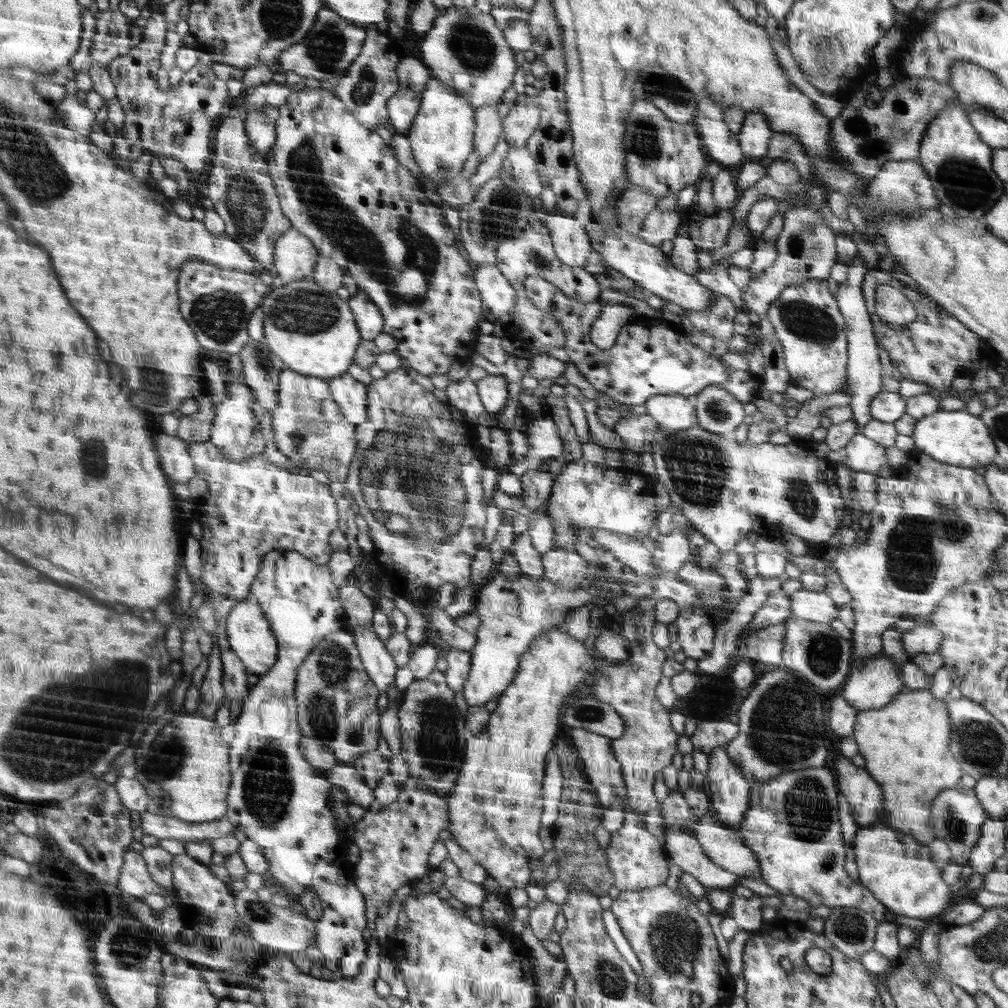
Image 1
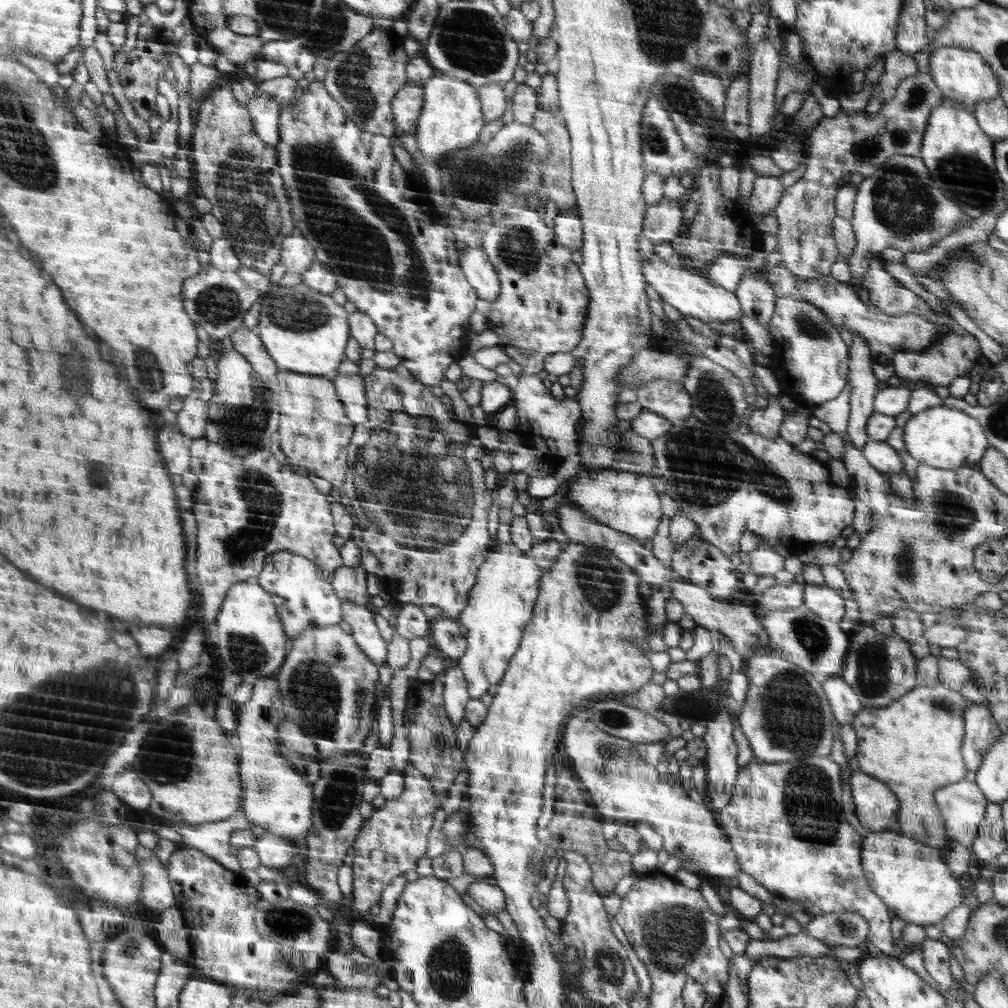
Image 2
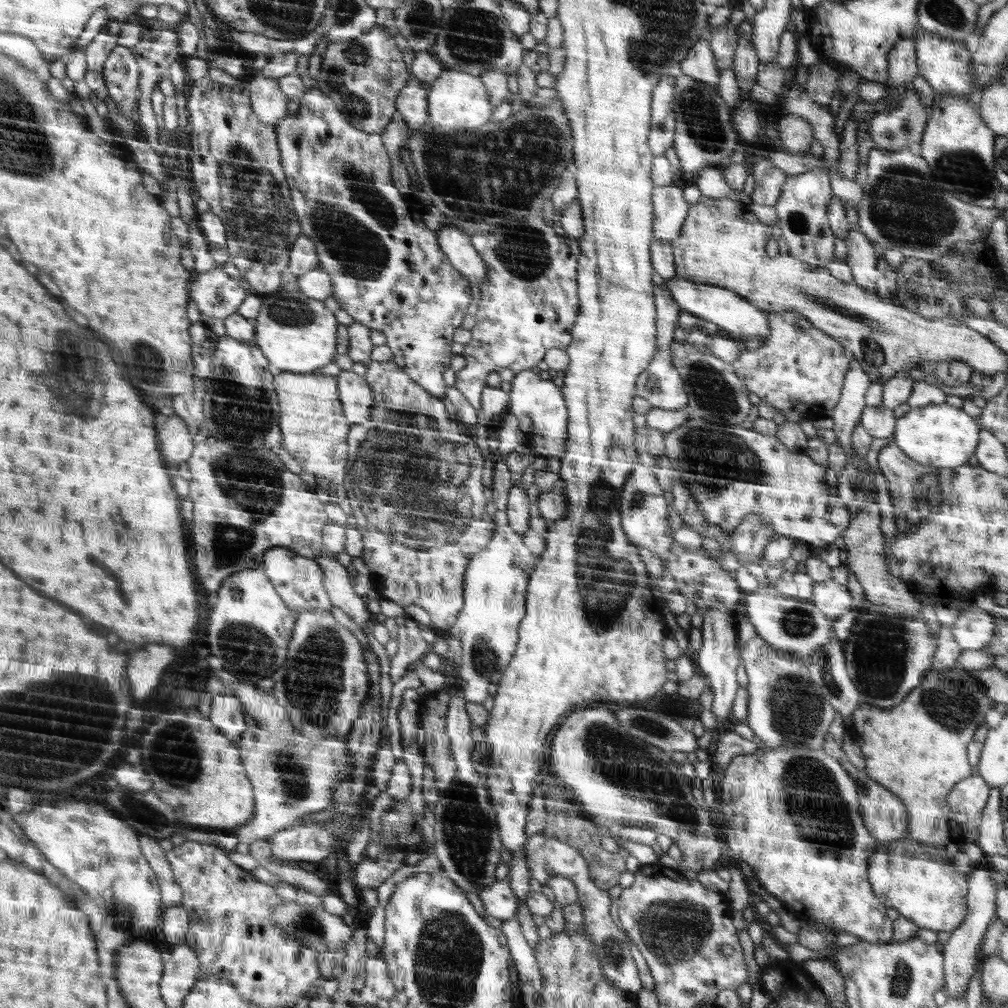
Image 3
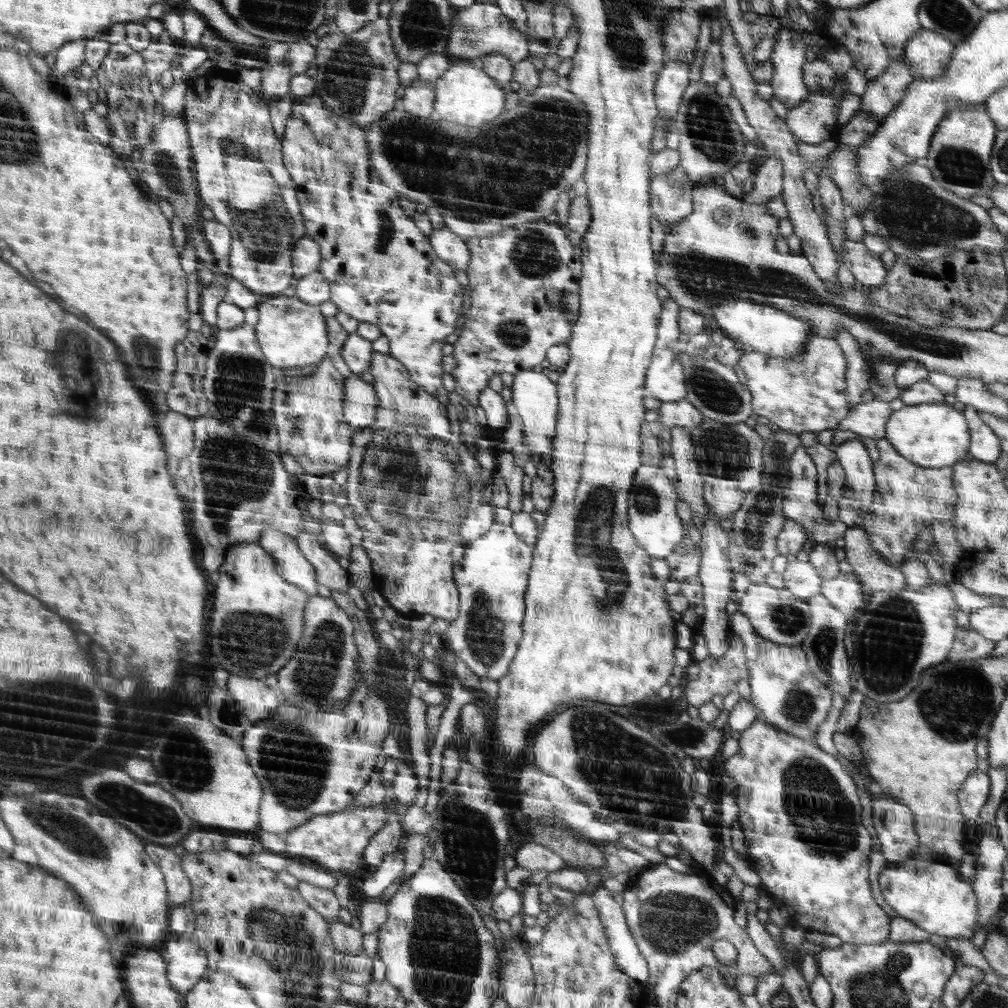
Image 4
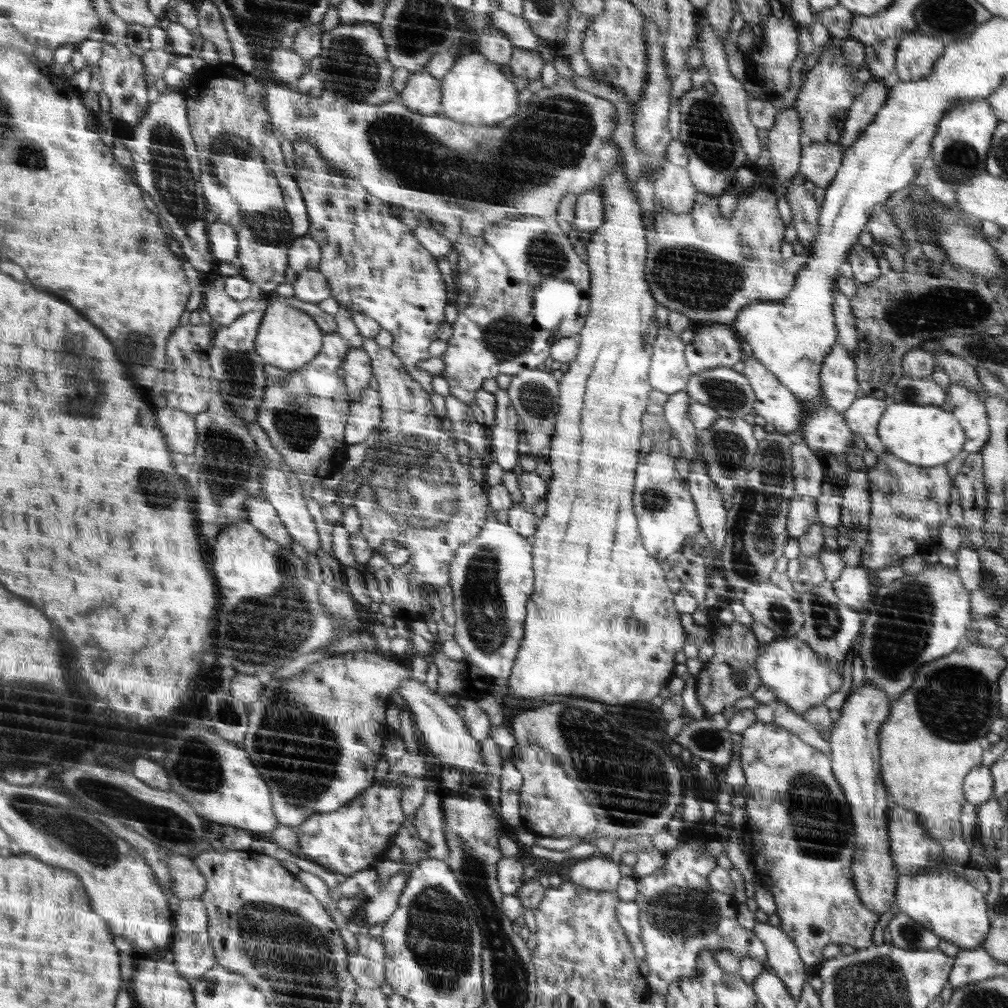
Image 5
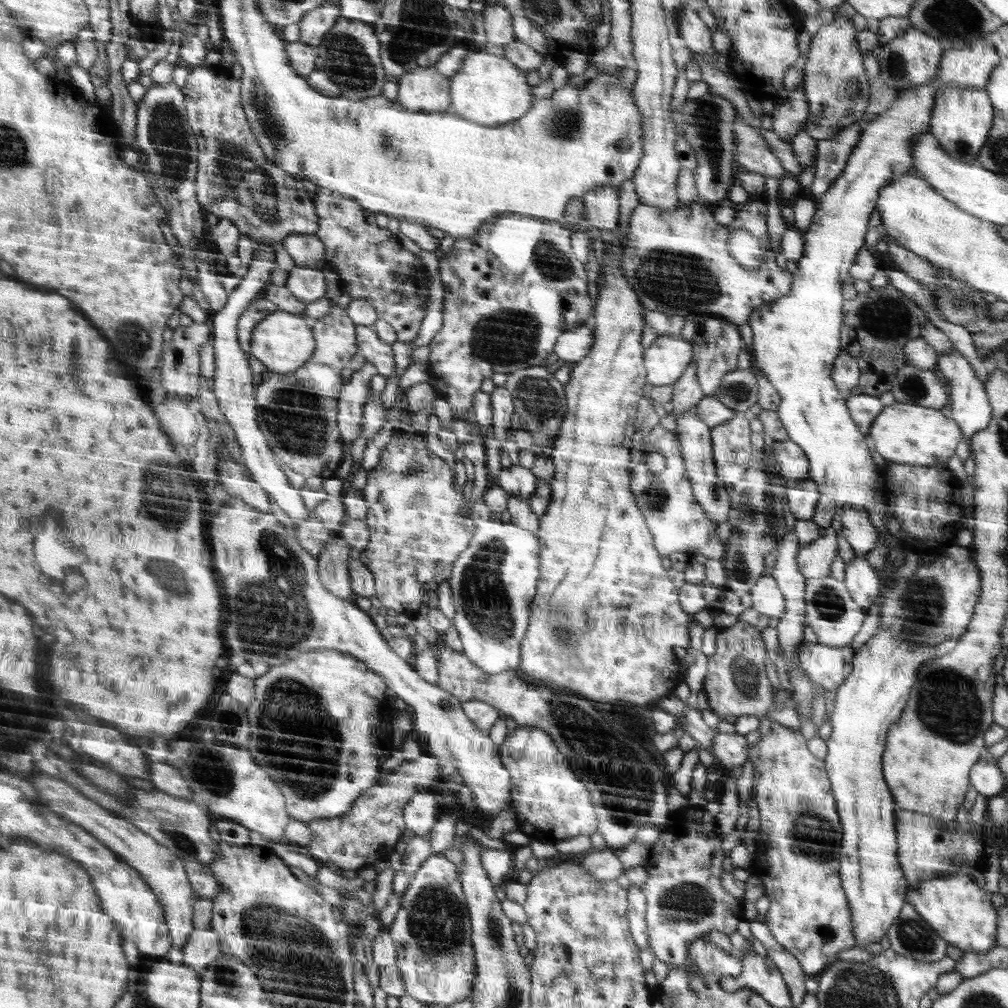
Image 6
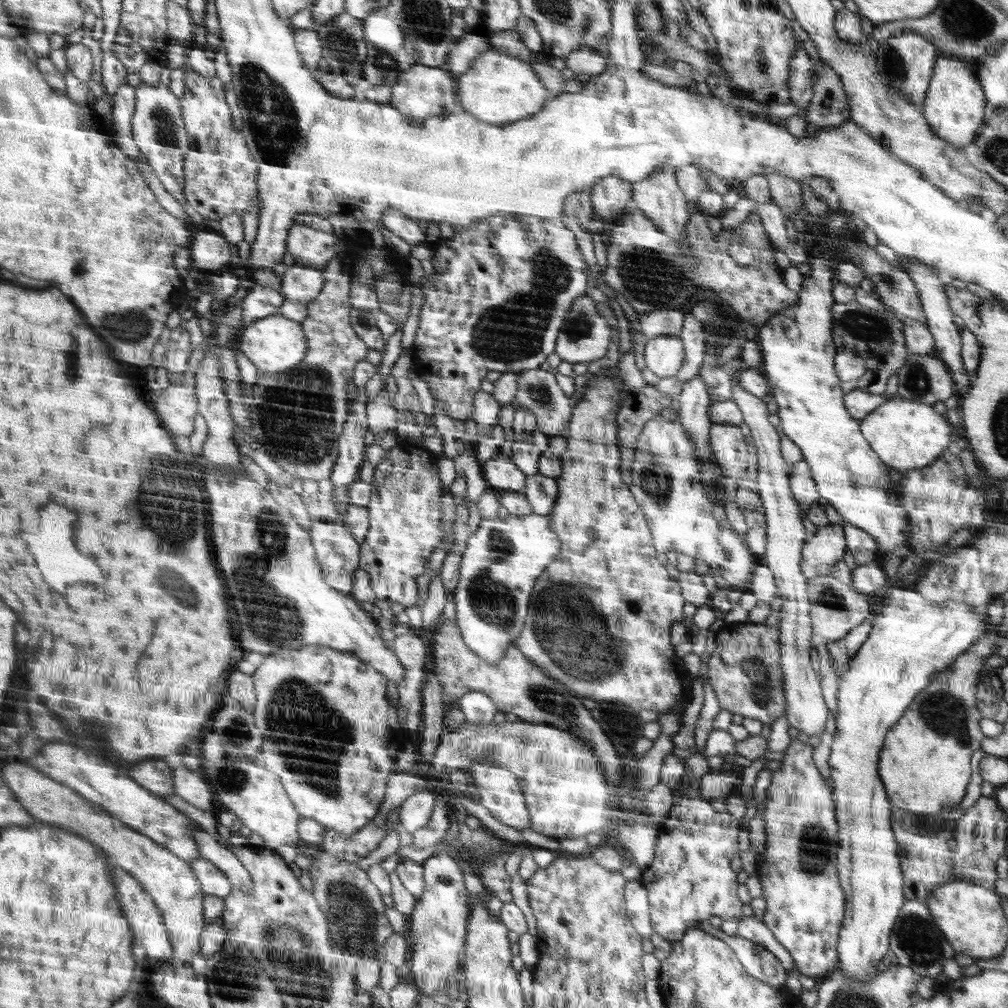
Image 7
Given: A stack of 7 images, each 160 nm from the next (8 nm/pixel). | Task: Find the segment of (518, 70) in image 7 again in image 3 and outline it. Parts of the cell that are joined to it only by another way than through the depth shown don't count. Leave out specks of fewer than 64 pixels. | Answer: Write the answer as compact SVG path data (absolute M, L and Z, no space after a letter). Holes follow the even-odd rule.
M445 68L438 78L427 87L429 89L428 125L434 128L434 132L456 135L466 131L476 131L477 128L484 127L490 120L492 104L481 77L458 69Z

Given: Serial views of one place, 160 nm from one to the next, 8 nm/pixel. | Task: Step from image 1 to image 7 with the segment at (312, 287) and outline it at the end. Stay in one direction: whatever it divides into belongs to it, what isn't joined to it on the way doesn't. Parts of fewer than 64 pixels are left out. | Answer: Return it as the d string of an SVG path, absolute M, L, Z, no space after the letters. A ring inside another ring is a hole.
M280 312L245 327L240 327L240 344L238 348L244 353L246 358L256 366L258 372L286 372L300 364L305 358L306 351L309 348L308 337L305 336L304 325L300 322L294 322Z

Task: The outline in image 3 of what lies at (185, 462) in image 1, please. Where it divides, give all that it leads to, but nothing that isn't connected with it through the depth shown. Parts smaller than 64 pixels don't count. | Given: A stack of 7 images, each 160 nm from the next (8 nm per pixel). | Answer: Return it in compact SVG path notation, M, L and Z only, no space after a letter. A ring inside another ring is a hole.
M177 415L166 419L166 424L160 429L162 432L162 452L166 452L166 460L179 465L181 462L187 462L193 451L193 435L188 431L187 424Z

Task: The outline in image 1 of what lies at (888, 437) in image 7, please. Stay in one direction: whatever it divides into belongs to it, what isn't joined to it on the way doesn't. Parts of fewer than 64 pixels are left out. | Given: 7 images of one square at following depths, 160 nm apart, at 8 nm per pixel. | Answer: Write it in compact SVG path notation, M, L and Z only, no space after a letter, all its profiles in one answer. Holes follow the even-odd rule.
M938 409L922 420L917 420L911 434L915 451L926 453L938 462L976 468L992 463L997 455L997 445L988 426L979 416L966 410L947 411Z

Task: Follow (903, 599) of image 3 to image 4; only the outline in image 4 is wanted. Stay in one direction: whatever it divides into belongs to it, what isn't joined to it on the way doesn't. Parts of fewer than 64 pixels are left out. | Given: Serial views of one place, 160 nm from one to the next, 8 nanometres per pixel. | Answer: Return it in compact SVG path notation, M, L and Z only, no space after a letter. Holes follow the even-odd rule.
M850 527L843 536L846 560L853 566L853 573L871 592L898 592L907 586L900 567L894 567L870 546L866 531Z

